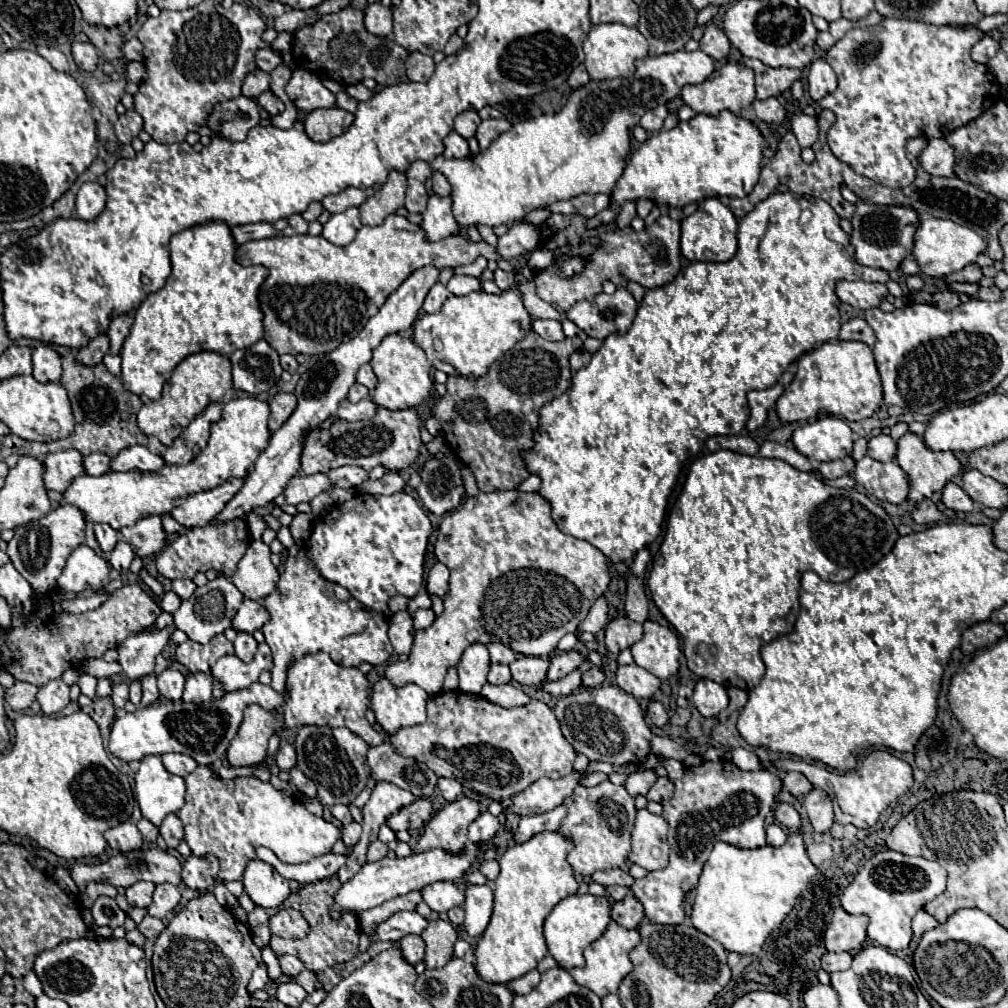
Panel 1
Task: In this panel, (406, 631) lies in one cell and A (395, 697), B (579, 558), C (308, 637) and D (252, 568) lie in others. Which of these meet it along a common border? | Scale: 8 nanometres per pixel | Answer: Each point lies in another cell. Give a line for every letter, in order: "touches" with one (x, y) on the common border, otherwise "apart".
A: apart
B: touches (412, 642)
C: touches (388, 636)
D: apart

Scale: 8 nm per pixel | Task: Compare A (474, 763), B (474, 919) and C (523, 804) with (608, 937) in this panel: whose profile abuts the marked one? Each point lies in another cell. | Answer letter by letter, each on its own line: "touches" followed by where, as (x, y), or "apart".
A: apart
B: apart
C: apart

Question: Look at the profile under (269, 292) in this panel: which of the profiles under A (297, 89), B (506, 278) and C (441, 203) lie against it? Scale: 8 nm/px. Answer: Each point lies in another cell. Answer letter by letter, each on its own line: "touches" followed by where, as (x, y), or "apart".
A: apart
B: touches (505, 269)
C: touches (435, 240)

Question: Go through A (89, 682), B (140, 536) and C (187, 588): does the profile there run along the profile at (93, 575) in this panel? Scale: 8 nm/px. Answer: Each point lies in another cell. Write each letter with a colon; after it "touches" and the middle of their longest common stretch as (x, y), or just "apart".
A: apart
B: apart
C: apart

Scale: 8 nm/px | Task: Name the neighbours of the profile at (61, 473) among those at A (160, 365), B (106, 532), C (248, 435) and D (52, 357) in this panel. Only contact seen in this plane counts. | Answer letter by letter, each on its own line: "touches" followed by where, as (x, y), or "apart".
A: apart
B: apart
C: touches (71, 481)
D: apart

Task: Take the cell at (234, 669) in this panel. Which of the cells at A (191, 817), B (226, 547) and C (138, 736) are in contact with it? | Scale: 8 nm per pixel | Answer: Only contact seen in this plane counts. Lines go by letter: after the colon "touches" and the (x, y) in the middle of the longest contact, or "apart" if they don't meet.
A: apart
B: apart
C: touches (242, 688)

